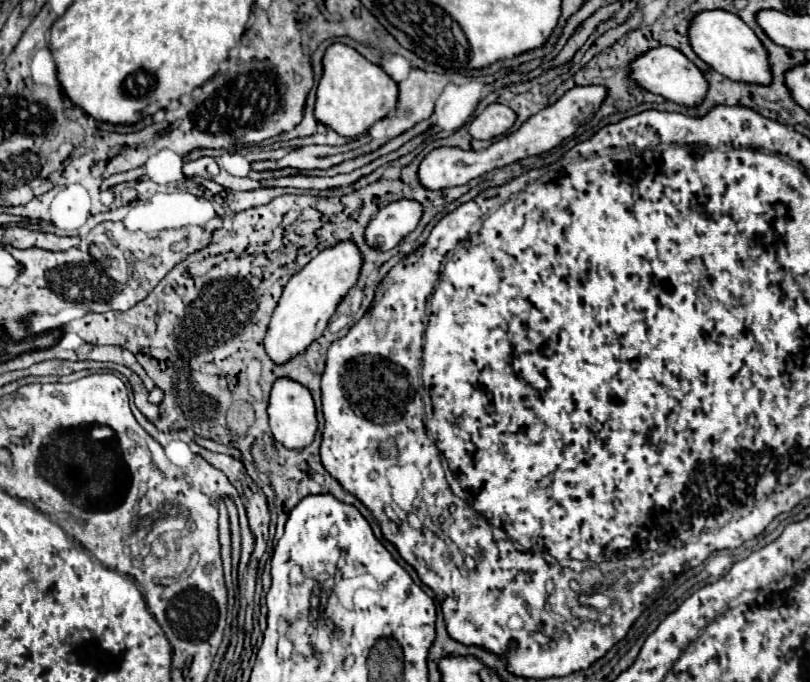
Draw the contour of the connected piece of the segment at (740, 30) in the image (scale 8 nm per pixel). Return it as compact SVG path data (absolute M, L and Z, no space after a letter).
M725 10L701 12L691 22L689 36L695 54L725 78L731 78L735 82L745 82L745 84L759 84L759 86L769 86L773 82L767 48L737 14Z

